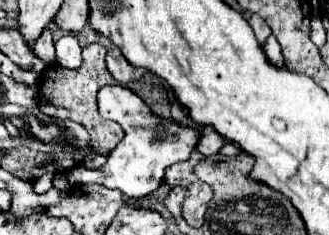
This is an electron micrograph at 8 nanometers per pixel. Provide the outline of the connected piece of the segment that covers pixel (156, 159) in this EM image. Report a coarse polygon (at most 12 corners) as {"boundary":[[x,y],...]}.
{"boundary":[[121,85],[99,91],[99,113],[125,137],[103,167],[75,165],[93,181],[143,199],[169,165],[189,159],[191,127],[155,117]]}

